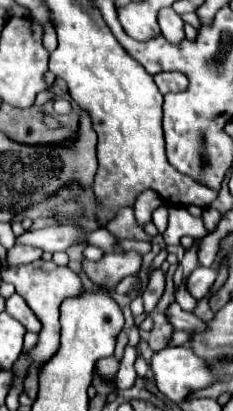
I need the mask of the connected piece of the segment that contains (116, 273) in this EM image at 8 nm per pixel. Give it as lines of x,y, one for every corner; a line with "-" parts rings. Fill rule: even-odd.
123,251
123,253
111,253
113,259
103,259
93,263
83,259
83,271
87,277
99,285
99,287
115,287
123,277
127,275
137,275
141,269
141,253
137,251

